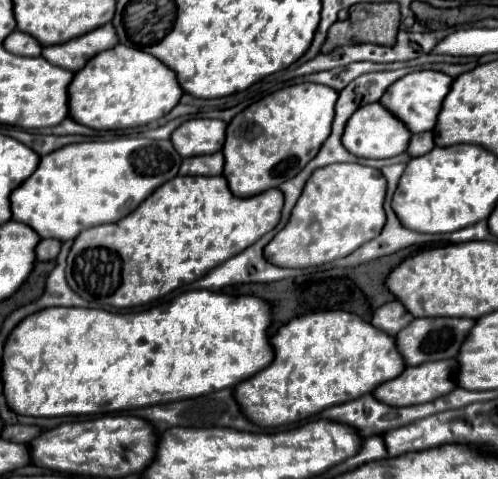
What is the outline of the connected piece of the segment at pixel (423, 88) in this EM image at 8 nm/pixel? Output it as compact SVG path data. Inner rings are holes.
M413 71L401 79L397 79L387 91L385 95L379 99L381 105L385 105L387 111L391 111L397 119L403 119L405 127L411 133L423 133L423 131L431 131L437 123L437 115L441 111L441 103L445 99L445 95L451 89L453 79L441 71Z

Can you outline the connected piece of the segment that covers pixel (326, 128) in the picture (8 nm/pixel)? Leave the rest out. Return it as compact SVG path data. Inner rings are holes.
M297 83L265 95L235 115L225 133L225 179L233 195L251 197L297 175L331 133L337 91L317 83Z

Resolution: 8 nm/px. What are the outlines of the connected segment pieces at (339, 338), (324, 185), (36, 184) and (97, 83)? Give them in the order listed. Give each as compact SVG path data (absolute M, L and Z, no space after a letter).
M317 311L291 319L277 329L269 343L275 351L271 365L233 389L237 403L241 403L241 411L245 411L249 421L259 427L279 427L309 419L327 407L373 393L377 385L395 379L405 369L405 363L395 347L395 339L347 311Z
M333 163L317 169L311 175L311 179L305 183L301 199L297 201L289 223L265 245L265 259L269 259L269 263L277 267L305 269L347 257L357 247L361 247L369 239L375 239L381 233L381 227L385 225L385 211L383 211L385 189L387 185L381 171L373 167L365 167L359 163Z
M119 137L111 141L87 141L65 145L45 157L21 187L17 187L11 195L11 213L13 219L25 223L37 231L39 237L47 239L75 239L83 229L103 225L103 223L117 223L125 215L129 215L135 207L139 207L159 185L173 179L179 173L181 155L177 155L173 143L169 141L155 141L145 137Z
M117 43L113 49L101 51L99 55L89 59L89 63L73 75L73 81L69 83L69 117L91 129L139 127L139 125L147 125L149 121L155 121L155 119L163 117L165 113L169 113L179 103L181 95L183 95L183 91L177 83L177 77L157 57Z

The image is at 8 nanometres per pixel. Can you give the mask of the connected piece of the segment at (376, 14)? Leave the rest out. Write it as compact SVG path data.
M357 3L347 21L337 21L329 29L321 53L349 43L393 45L399 31L399 3Z

